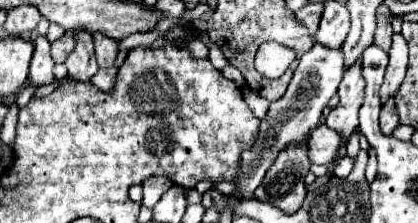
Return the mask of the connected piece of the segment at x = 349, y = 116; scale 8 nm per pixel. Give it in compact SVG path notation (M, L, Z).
M357 61L353 65L353 69L345 71L345 77L339 85L339 103L337 107L331 109L331 113L327 115L327 125L337 131L341 135L341 147L337 153L337 159L333 163L329 163L329 171L327 175L333 177L333 169L339 163L339 159L343 159L347 155L347 139L351 137L351 133L359 127L357 125L357 113L363 101L363 93L365 93L365 83L361 81L361 61Z

